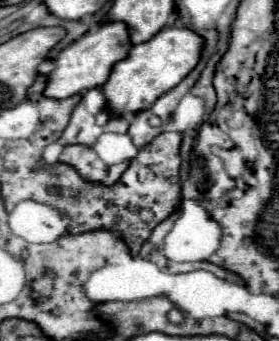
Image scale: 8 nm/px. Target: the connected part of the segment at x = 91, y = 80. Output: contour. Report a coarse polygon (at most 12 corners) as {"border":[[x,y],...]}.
{"border":[[105,21],[57,57],[47,97],[65,99],[109,79],[133,43]]}

